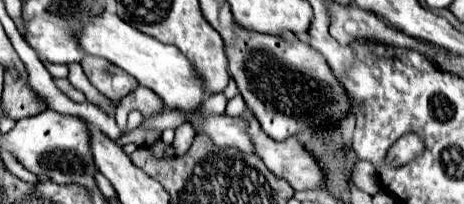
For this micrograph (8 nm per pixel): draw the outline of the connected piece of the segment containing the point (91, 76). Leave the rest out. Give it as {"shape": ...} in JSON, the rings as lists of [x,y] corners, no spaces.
{"shape":[[[87,55],[81,61],[81,67],[83,67],[87,79],[103,95],[107,95],[113,103],[119,103],[127,93],[131,93],[133,89],[139,87],[139,81],[135,77],[131,77],[129,73],[125,73],[123,69],[119,69],[113,63],[103,61],[103,57]]]}

